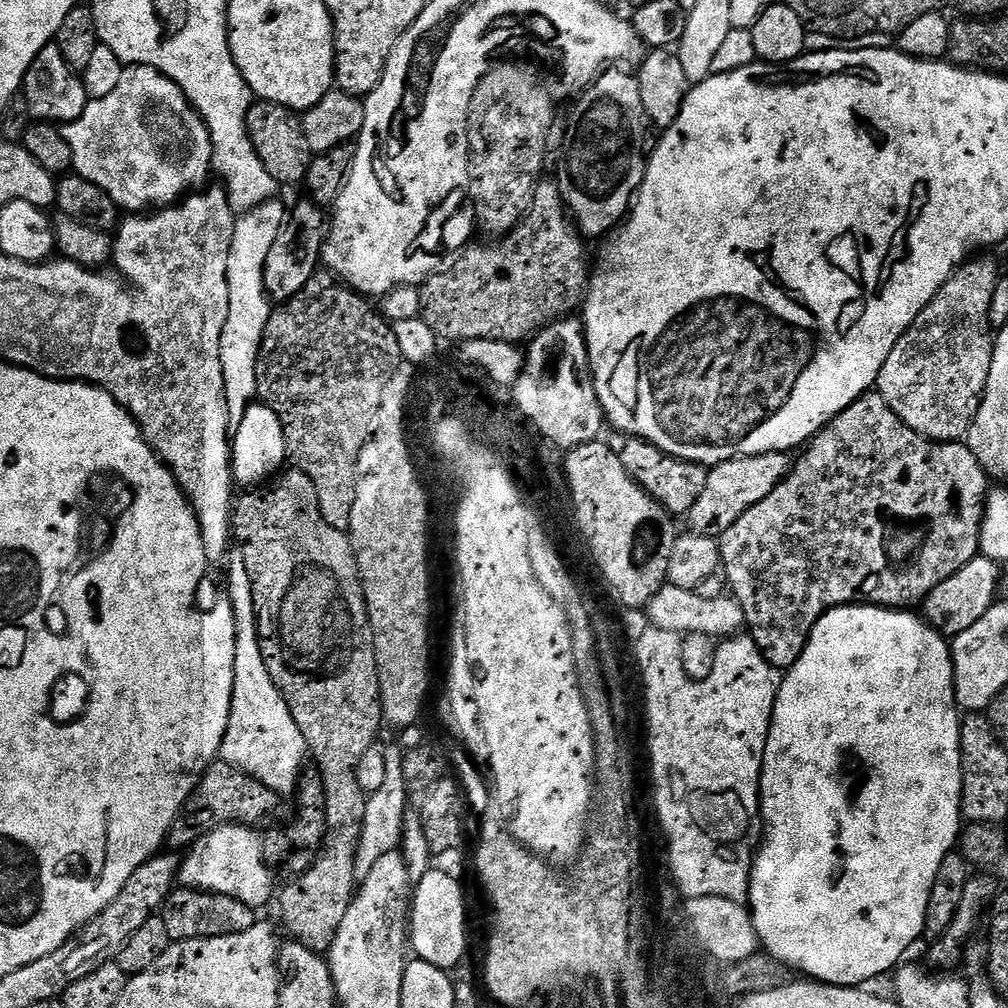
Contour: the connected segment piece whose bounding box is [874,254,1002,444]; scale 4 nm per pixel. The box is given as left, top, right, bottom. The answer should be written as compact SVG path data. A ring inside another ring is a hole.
M988 254L965 259L952 273L952 277L938 290L936 297L926 305L922 314L898 338L890 358L882 366L874 385L875 391L892 407L894 414L910 430L937 444L954 444L967 437L970 426L980 409L980 399L984 396L986 382L990 378L994 329L990 322L990 304L994 290L1002 277L1002 271Z

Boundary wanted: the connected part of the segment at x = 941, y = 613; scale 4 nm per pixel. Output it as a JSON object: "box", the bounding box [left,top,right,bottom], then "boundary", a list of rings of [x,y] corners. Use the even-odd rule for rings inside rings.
{"box":[922,554,1002,638],"boundary":[[[977,554],[962,570],[946,578],[946,582],[938,582],[934,590],[922,602],[923,619],[927,620],[941,636],[955,638],[962,630],[970,630],[978,618],[982,618],[997,603],[1000,591],[1000,574],[1002,568],[995,560],[983,554]]]}

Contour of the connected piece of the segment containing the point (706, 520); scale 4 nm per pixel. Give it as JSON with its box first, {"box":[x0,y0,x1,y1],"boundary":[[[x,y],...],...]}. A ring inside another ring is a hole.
{"box":[690,452,794,538],"boundary":[[[767,452],[757,456],[743,456],[715,465],[706,478],[706,490],[694,502],[690,513],[691,531],[697,536],[719,538],[752,506],[758,506],[777,486],[788,477],[794,467],[788,452]]]}

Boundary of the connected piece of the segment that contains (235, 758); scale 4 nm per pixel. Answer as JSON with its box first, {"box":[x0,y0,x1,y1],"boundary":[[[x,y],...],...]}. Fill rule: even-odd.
{"box":[220,555,310,798],"boundary":[[[243,555],[234,556],[227,561],[228,600],[232,603],[230,619],[236,625],[234,690],[230,722],[220,747],[220,756],[223,763],[233,764],[247,776],[253,776],[263,788],[268,788],[281,798],[287,798],[295,793],[296,785],[300,783],[300,774],[310,756],[308,743],[298,722],[294,722],[294,714],[290,714],[290,706],[282,698],[278,686],[274,686],[270,670],[266,670],[260,649],[258,613],[250,574],[246,570]]]}

